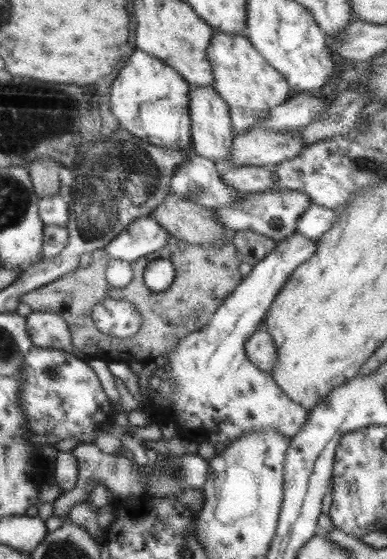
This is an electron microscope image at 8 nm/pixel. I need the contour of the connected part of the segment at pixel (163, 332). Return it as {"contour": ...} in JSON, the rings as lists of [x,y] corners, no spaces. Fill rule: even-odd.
{"contour":[[[170,235],[161,250],[132,262],[133,281],[124,287],[112,287],[108,283],[105,271],[111,259],[103,248],[92,251],[92,259],[88,267],[78,266],[74,271],[25,293],[18,301],[28,305],[33,312],[52,312],[63,317],[71,333],[72,345],[87,358],[102,359],[107,363],[123,361],[128,364],[130,361],[140,361],[150,364],[188,334],[206,327],[213,313],[237,289],[242,279],[238,270],[241,259],[234,244],[228,240],[213,245],[192,245]],[[163,257],[167,257],[174,266],[174,281],[164,291],[152,291],[145,284],[144,272],[150,262]],[[109,298],[133,303],[134,308],[140,312],[143,322],[133,336],[115,338],[102,335],[95,327],[91,313],[96,304]]]}

